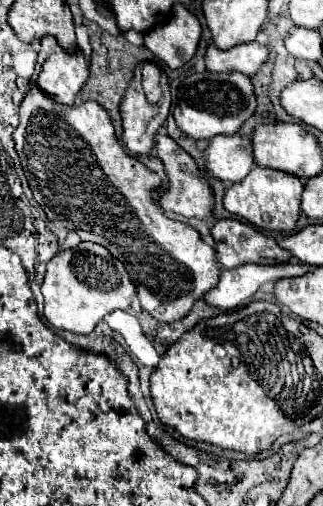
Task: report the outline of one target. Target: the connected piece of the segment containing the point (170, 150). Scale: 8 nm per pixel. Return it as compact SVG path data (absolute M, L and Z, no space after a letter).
M158 134L158 138L156 138L156 156L164 162L166 174L170 178L170 190L160 196L160 206L164 210L182 214L186 218L202 220L206 216L212 216L214 190L210 188L208 180L204 180L204 176L200 174L200 166L196 164L196 160L184 148L180 148L168 134Z

